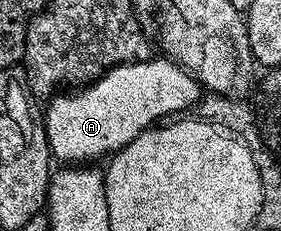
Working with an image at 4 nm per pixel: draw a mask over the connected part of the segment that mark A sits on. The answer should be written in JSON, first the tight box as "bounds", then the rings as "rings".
{"bounds":[43,56,203,164],"rings":[[[165,56],[160,57],[112,66],[96,82],[88,83],[76,92],[61,92],[50,97],[45,118],[43,114],[50,155],[56,161],[58,158],[61,164],[81,164],[101,157],[104,159],[131,144],[135,136],[150,126],[170,116],[180,115],[185,112],[180,110],[188,106],[196,107],[203,97],[201,83],[176,62]]]}

